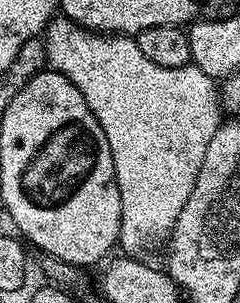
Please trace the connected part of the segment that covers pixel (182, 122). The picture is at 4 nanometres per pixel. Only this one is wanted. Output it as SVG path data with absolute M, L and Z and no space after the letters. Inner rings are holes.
M64 17L49 20L43 32L45 61L52 70L65 75L83 93L83 101L95 113L95 121L111 145L115 177L121 194L121 233L127 240L136 235L153 235L156 231L172 228L183 213L191 189L199 177L207 145L223 123L223 108L215 81L199 68L188 65L181 68L164 68L155 65L143 55L136 38L116 33L98 33L81 27Z

